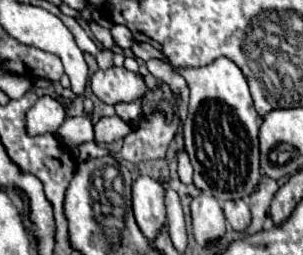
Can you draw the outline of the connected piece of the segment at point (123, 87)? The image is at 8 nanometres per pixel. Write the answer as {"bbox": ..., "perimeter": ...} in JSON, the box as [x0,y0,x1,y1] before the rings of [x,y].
{"bbox":[90,67,146,103],"perimeter":[[[110,67],[106,71],[96,71],[90,77],[90,87],[94,95],[104,103],[136,101],[146,95],[146,83],[138,73],[124,67]]]}

